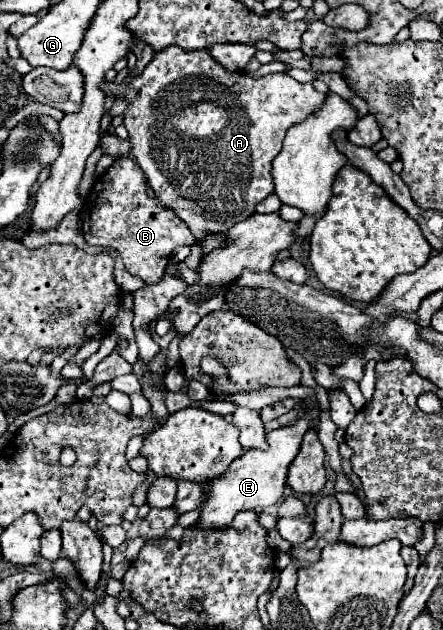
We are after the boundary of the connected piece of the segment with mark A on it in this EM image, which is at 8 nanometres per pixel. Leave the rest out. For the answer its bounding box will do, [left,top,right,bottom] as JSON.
[101,45,325,241]

